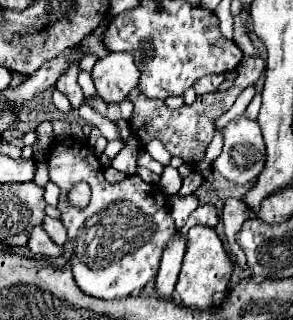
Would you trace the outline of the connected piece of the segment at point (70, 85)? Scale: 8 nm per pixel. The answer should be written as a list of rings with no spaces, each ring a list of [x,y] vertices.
[[[74,61],[72,65],[68,65],[68,69],[60,75],[60,79],[56,81],[56,87],[70,99],[70,103],[72,103],[72,109],[78,109],[82,103],[84,103],[84,95],[82,95],[82,89],[80,89],[80,85],[78,85],[78,71],[80,71],[80,67],[78,67],[78,63]]]

